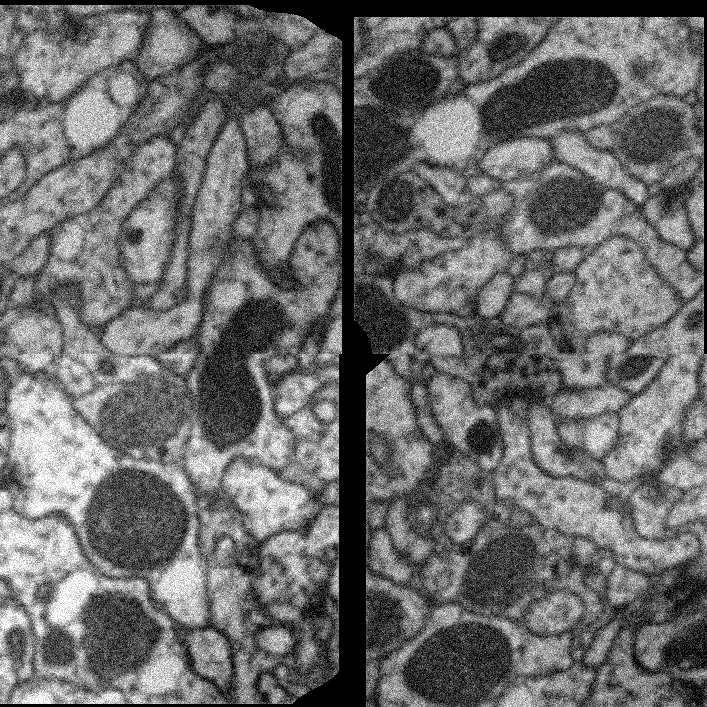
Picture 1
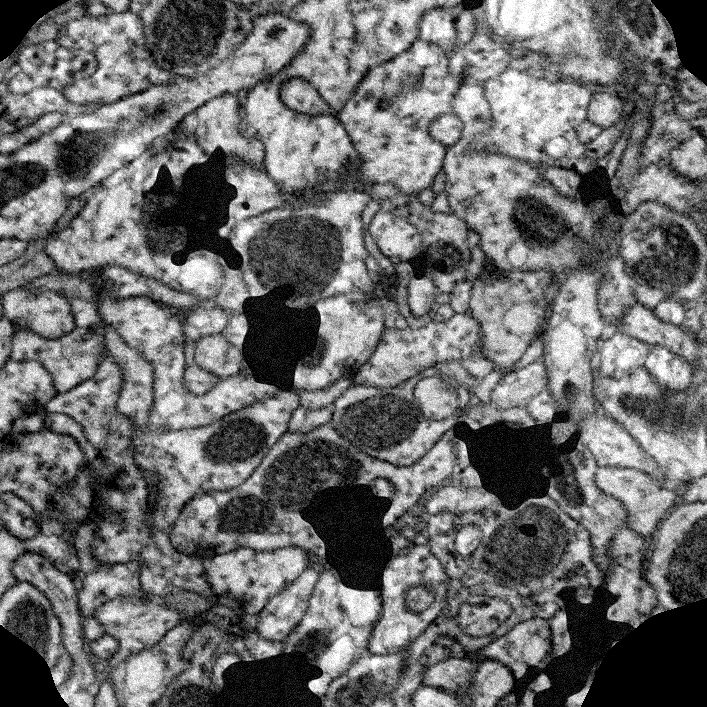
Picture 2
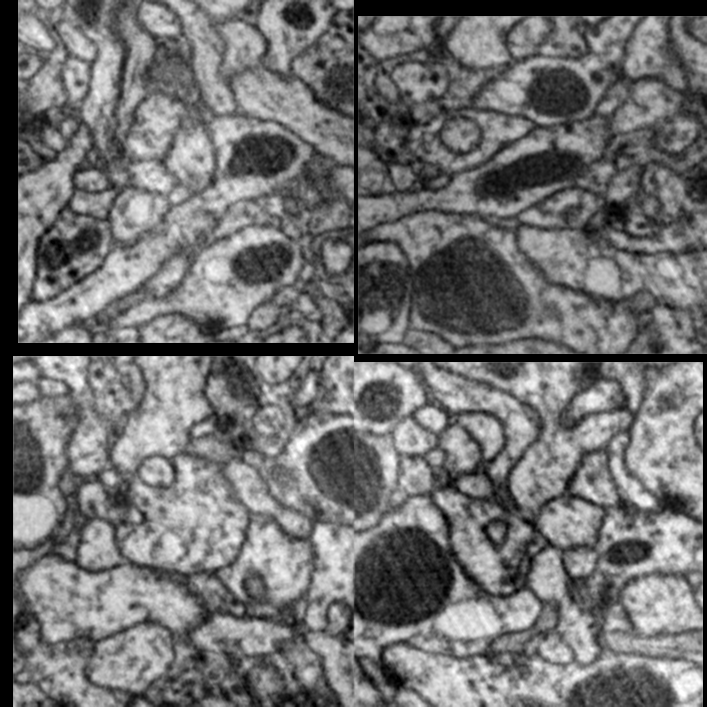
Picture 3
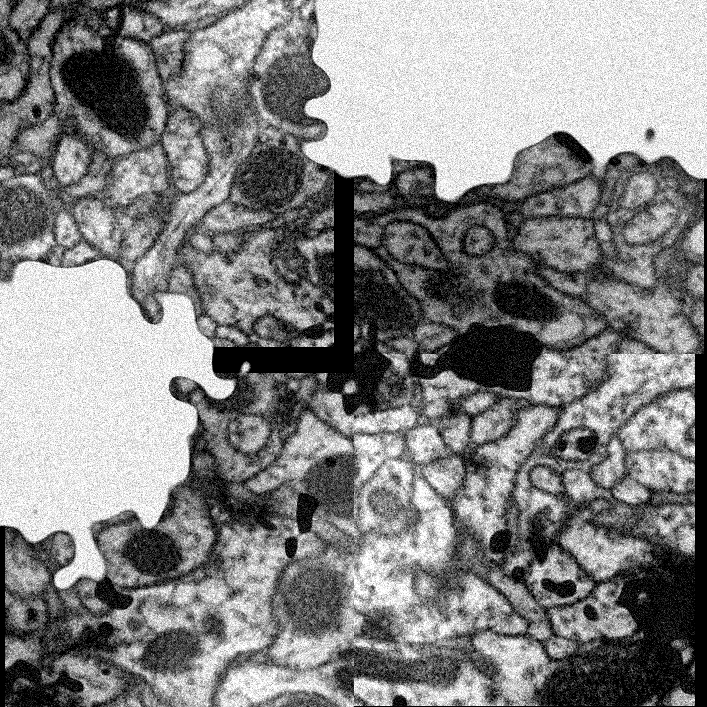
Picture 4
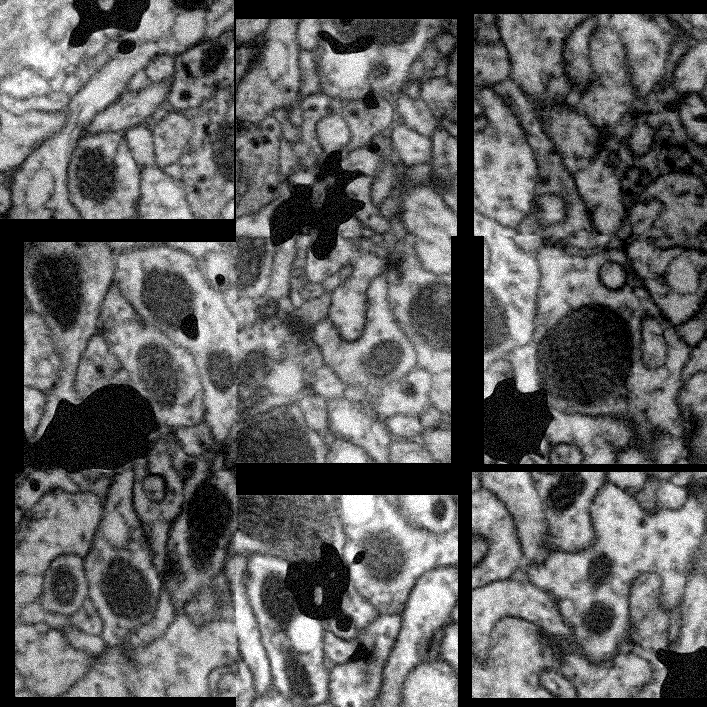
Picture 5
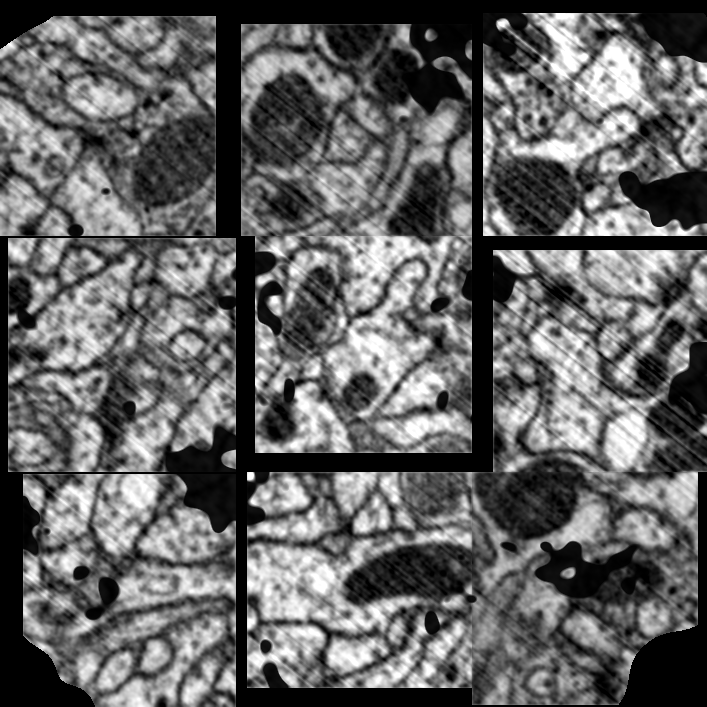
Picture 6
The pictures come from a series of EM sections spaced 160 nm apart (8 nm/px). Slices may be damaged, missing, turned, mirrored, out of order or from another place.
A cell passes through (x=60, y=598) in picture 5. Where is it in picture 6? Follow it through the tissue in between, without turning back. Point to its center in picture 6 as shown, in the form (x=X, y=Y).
(x=12, y=210)

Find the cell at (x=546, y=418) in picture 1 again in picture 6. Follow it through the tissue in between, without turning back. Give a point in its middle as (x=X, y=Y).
(x=53, y=229)

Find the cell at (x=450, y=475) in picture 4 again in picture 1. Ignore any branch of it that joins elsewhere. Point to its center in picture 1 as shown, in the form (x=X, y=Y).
(x=179, y=354)

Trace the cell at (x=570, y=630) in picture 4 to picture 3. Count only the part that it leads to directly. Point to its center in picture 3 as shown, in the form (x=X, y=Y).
(x=656, y=605)

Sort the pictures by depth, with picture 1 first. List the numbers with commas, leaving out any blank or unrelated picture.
1, 6, 4, 2, 3, 5

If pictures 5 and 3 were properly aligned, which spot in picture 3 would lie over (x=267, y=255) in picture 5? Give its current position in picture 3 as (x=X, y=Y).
(x=271, y=295)

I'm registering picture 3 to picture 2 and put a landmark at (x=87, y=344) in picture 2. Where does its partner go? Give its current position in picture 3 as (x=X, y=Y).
(x=555, y=531)

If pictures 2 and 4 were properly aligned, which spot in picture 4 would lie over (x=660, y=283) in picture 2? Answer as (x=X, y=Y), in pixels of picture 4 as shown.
(x=47, y=216)

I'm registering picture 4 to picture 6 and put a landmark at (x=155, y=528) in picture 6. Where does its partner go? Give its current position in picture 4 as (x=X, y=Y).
(x=630, y=349)

